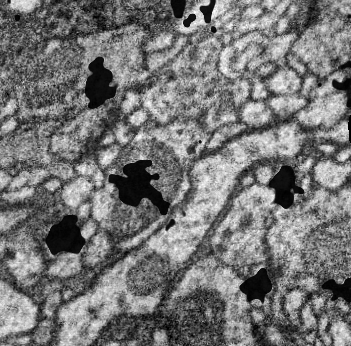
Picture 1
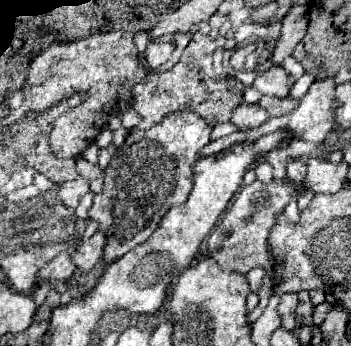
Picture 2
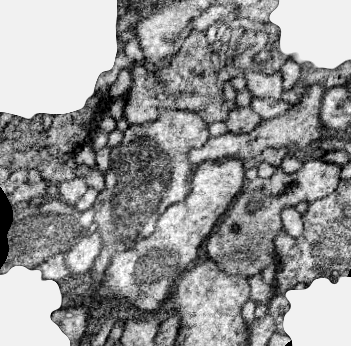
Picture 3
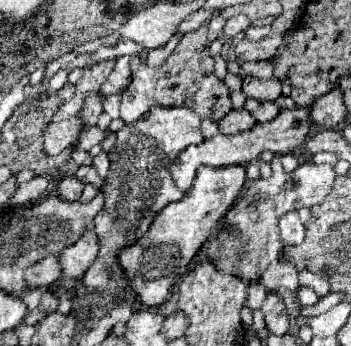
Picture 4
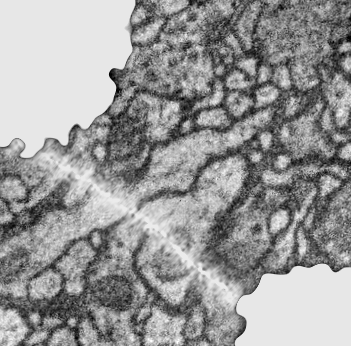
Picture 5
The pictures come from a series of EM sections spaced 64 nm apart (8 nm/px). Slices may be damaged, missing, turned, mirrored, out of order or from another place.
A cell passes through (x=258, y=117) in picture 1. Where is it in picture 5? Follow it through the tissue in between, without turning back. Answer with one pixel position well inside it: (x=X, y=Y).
(x=215, y=119)

